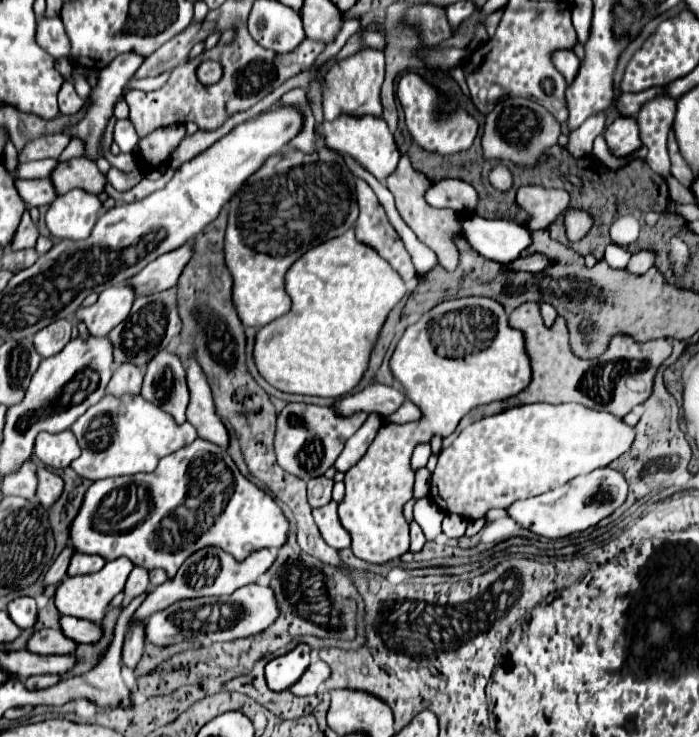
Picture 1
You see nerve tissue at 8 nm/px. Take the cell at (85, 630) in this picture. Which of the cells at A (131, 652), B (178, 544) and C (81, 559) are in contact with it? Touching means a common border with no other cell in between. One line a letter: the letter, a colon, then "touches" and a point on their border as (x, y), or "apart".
A: apart
B: apart
C: apart

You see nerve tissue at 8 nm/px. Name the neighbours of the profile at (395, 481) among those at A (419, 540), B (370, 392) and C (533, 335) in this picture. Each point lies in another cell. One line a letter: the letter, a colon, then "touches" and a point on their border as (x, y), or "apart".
A: touches (409, 537)
B: touches (402, 390)
C: touches (523, 388)

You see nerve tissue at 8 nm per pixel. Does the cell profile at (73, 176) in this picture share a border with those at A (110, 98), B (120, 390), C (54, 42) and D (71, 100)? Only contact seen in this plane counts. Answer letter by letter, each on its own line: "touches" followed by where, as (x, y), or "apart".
A: touches (89, 158)
B: apart
C: apart
D: apart

